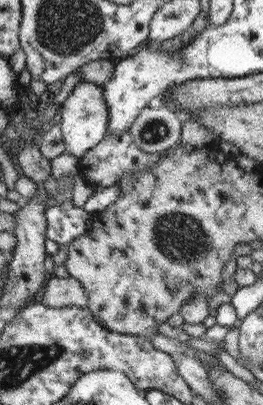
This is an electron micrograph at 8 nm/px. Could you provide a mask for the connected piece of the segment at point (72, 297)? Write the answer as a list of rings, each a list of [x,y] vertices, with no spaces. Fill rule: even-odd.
[[[49,276],[36,300],[49,308],[61,308],[75,305],[85,307],[88,296],[81,283],[73,277],[58,278]]]

